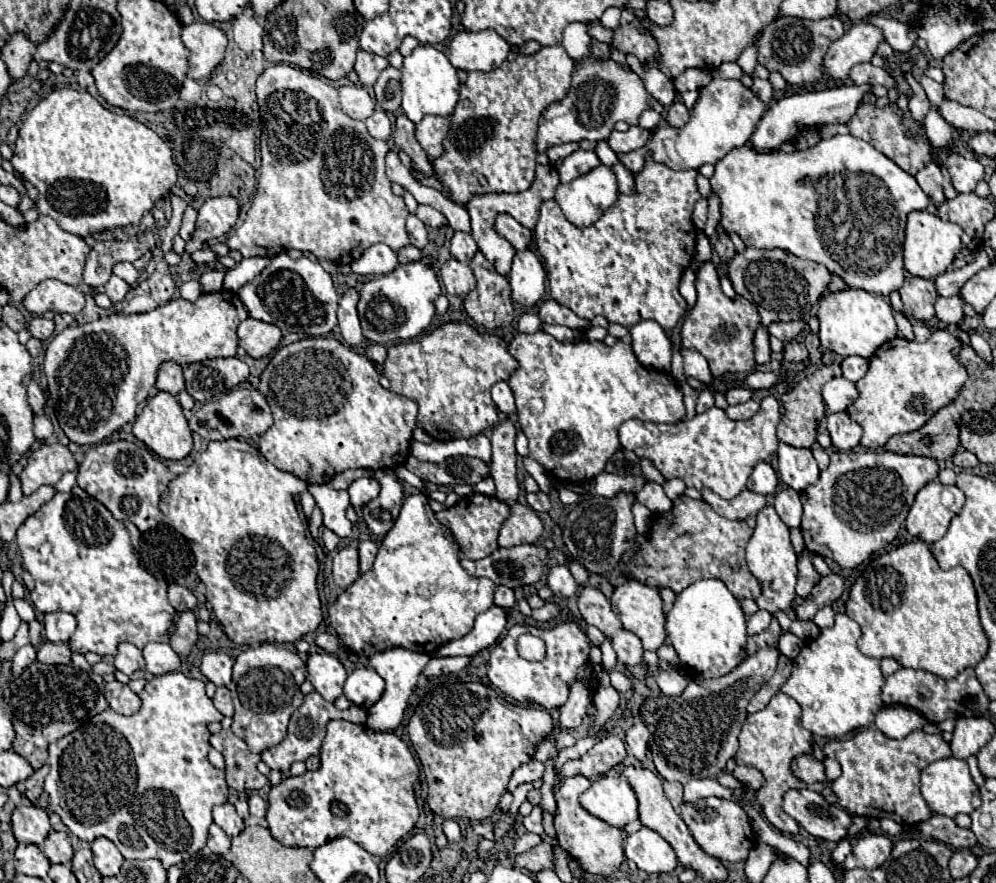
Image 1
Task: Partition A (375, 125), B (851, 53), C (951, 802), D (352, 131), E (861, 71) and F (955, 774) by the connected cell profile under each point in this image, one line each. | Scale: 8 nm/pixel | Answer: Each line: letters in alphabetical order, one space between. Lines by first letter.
A
B
C F
D
E

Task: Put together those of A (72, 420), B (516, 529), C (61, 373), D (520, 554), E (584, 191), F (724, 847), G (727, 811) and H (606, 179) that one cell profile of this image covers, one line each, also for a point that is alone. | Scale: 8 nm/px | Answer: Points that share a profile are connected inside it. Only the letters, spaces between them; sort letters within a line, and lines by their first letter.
A C
B
D
E H
F G

